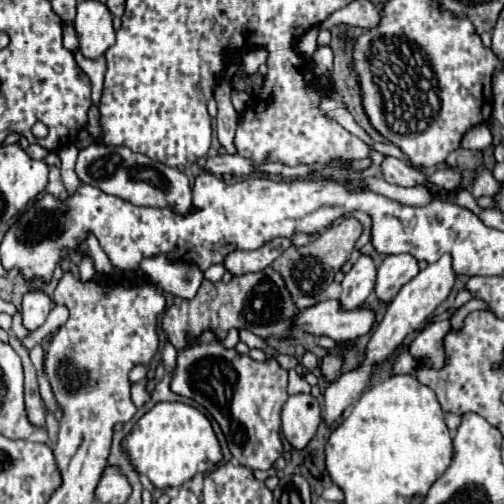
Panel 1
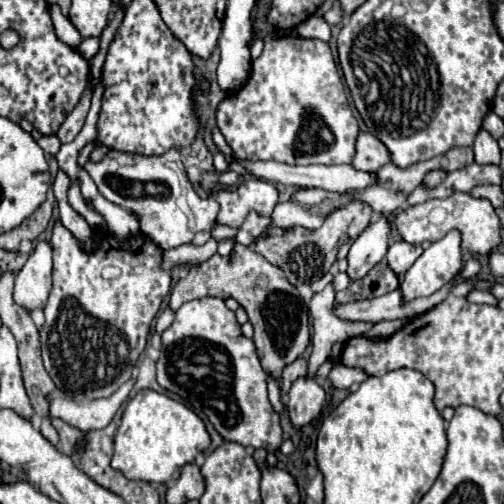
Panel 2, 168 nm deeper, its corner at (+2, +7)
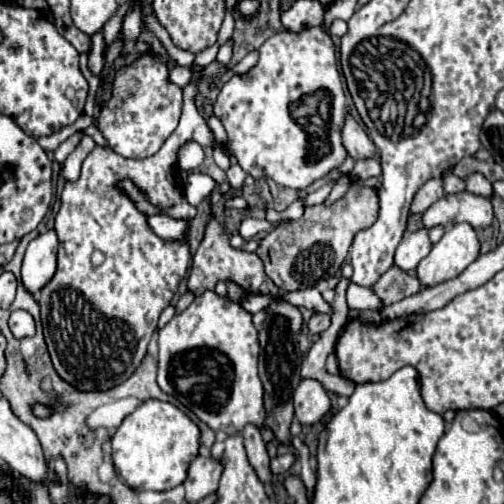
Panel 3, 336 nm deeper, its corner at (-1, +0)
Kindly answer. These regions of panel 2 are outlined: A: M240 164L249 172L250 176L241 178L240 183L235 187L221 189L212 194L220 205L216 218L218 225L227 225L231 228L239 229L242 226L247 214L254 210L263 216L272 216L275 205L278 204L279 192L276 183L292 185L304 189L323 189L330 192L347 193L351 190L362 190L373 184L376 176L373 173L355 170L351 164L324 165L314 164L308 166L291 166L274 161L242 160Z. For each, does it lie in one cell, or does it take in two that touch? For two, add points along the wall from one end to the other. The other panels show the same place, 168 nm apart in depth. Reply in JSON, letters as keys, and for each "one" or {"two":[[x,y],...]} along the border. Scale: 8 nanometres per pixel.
{"A":{"two":[[250,176],[267,179],[275,183]]}}

